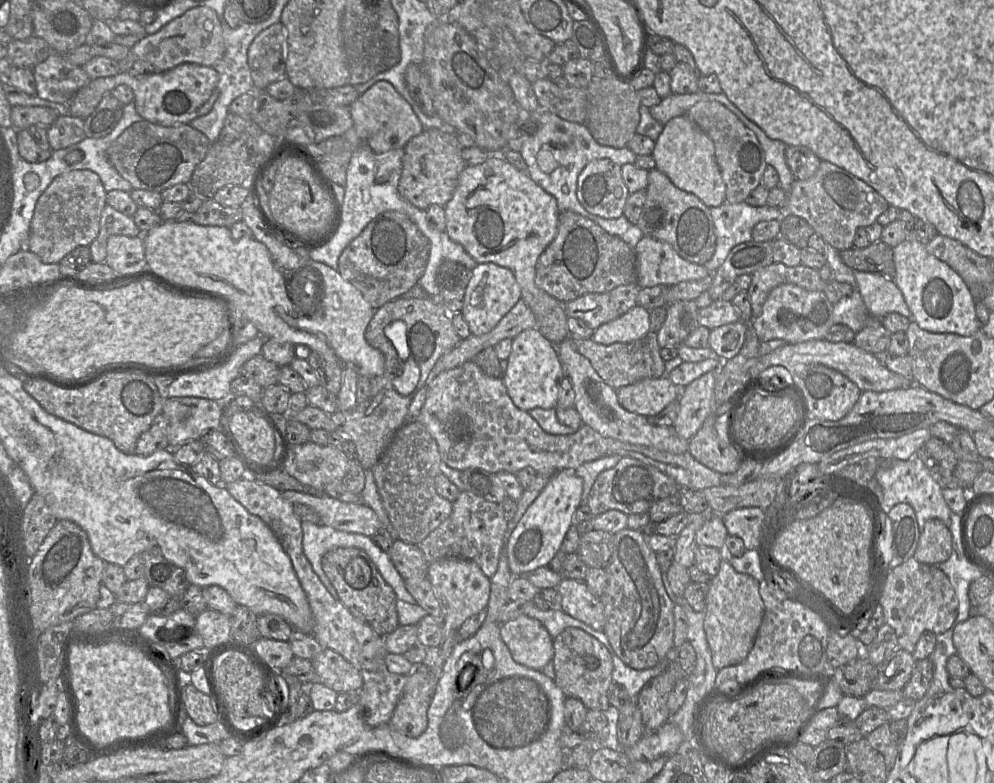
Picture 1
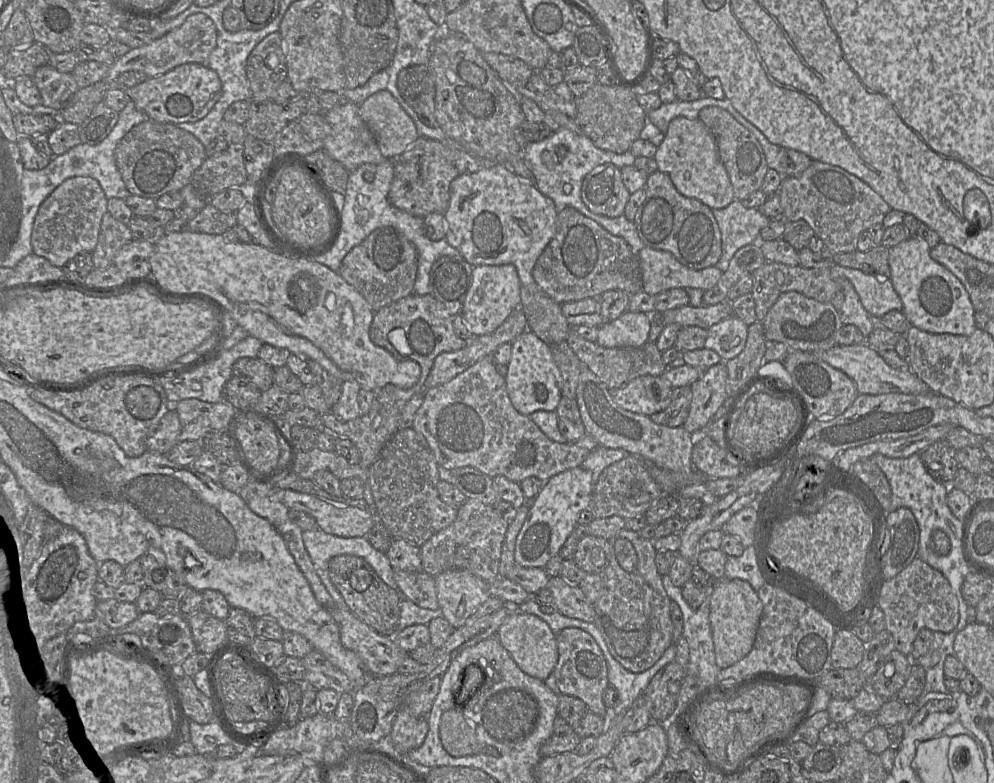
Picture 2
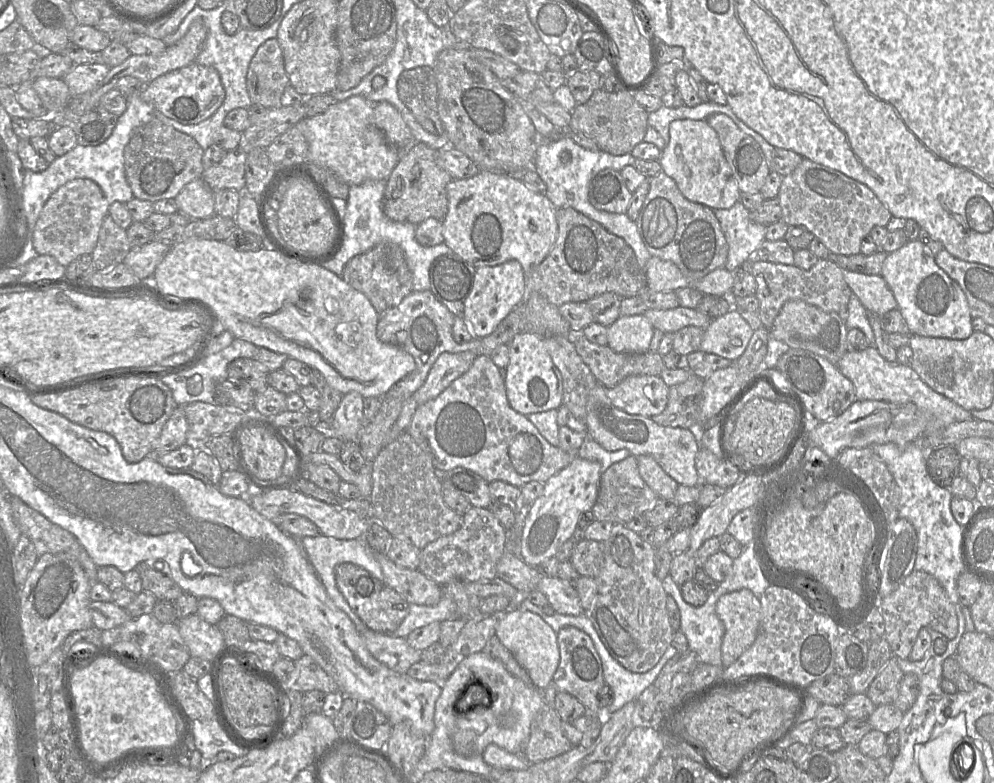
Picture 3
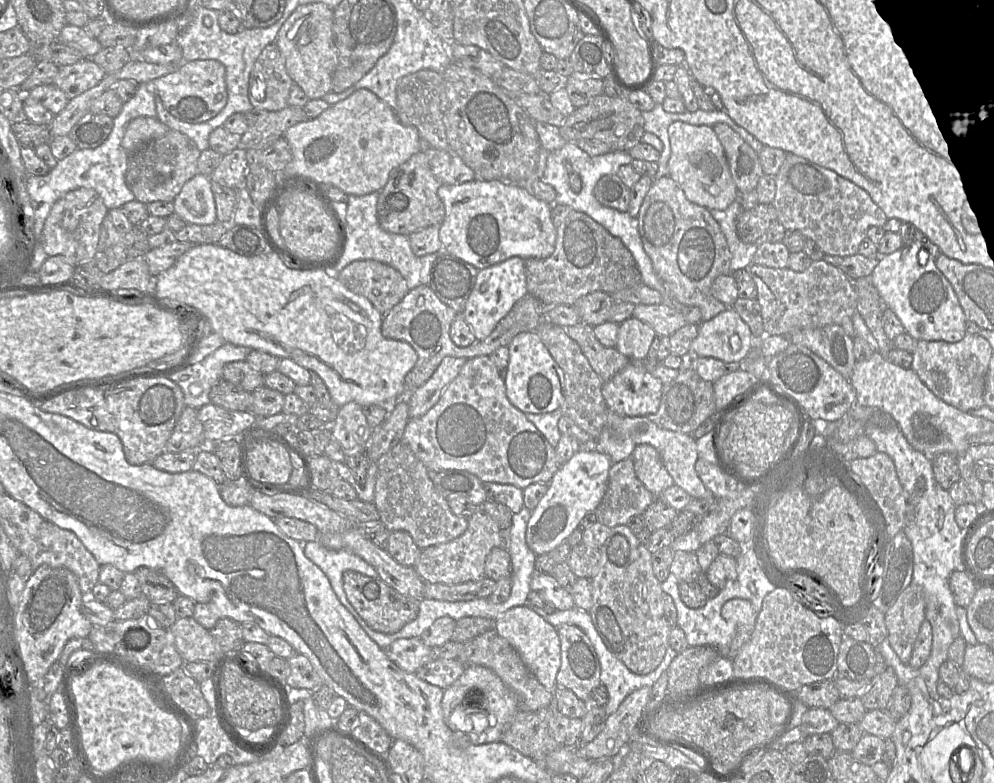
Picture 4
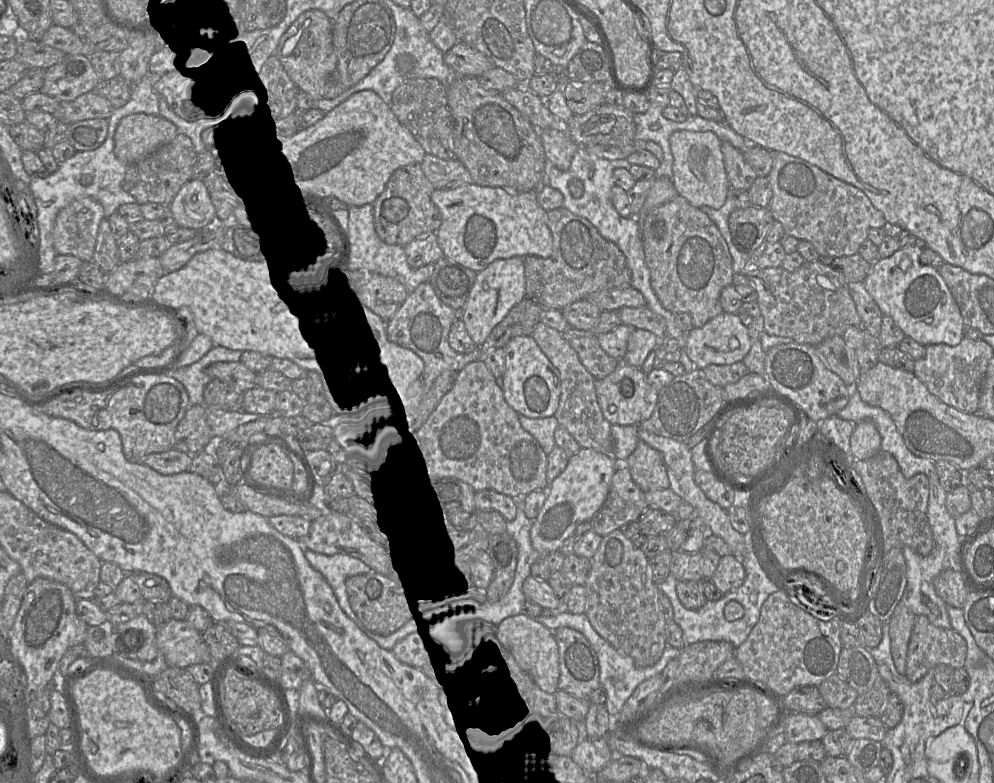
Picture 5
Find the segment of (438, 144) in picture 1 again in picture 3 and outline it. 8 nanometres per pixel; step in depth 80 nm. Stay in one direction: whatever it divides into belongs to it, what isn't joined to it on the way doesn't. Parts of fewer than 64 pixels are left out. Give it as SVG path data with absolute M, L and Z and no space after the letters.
M413 142L406 151L400 152L401 158L386 182L382 200L384 214L392 221L414 225L428 218L443 220L448 211L446 187L452 178L437 164L437 150L423 142Z

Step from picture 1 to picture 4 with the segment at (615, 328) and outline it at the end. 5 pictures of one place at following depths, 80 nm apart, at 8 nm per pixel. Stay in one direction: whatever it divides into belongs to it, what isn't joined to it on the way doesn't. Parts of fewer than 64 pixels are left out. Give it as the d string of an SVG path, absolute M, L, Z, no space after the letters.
M630 317L619 324L616 349L632 363L643 362L656 336L648 324Z

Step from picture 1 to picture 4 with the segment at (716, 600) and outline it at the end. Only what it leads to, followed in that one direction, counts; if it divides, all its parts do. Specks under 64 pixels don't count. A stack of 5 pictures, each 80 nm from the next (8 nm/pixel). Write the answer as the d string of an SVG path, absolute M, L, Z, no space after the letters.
M733 598L724 603L721 609L721 615L727 622L734 622L736 624L736 634L729 647L728 656L722 656L732 659L741 647L749 640L756 624L757 612L748 600Z

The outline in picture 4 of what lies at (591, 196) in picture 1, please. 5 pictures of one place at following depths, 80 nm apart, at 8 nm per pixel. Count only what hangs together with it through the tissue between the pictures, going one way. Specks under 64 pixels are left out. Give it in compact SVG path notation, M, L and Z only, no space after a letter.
M617 174L603 175L594 187L594 196L603 206L628 213L630 189Z

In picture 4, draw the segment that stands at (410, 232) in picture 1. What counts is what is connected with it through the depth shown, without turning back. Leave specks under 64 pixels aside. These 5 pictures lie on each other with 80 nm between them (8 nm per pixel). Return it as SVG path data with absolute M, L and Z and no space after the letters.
M376 260L354 261L338 274L338 279L353 293L367 298L382 315L409 292L399 271Z

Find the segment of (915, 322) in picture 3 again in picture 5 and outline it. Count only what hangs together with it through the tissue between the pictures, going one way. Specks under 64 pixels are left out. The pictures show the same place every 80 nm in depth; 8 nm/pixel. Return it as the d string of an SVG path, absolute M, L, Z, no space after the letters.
M908 246L872 263L864 284L884 315L890 316L906 336L923 346L958 345L964 338L964 320L949 287L937 268L922 264L922 248Z

